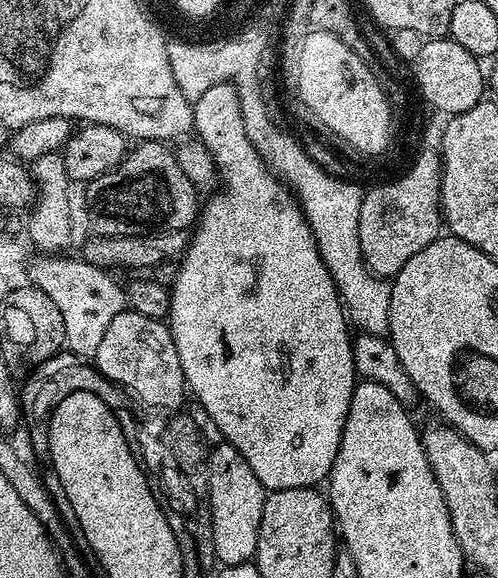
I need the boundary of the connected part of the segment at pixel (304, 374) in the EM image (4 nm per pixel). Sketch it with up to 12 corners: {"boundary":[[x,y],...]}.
{"boundary":[[232,83],[167,323],[267,490],[328,477],[351,325]]}

